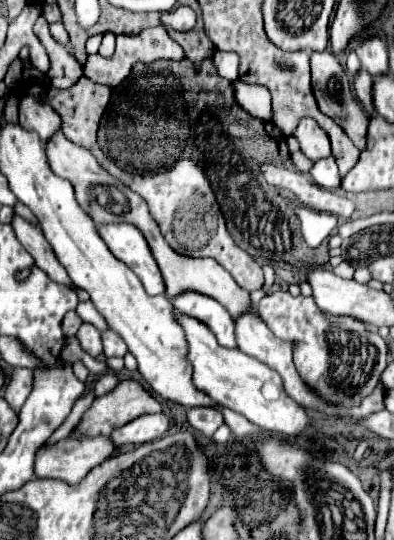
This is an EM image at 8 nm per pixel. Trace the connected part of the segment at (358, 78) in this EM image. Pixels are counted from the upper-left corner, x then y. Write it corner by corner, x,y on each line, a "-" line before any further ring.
360,69
354,75
354,89
358,99
364,103
364,107
372,109
372,101
370,101
370,83
372,83
372,75
366,69

